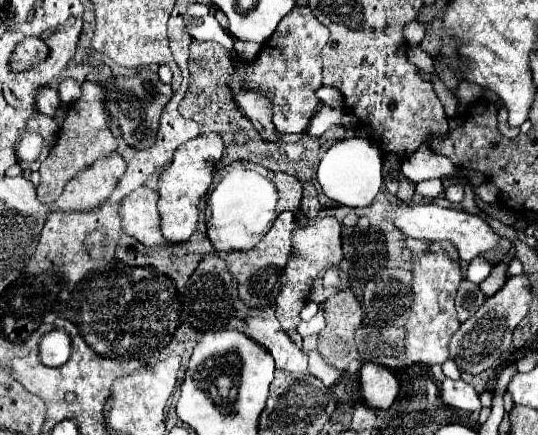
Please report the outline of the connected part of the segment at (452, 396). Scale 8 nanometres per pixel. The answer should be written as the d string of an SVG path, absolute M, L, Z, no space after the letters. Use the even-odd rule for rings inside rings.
M444 379L442 399L444 399L444 403L448 403L448 405L452 405L456 409L464 409L464 411L480 411L482 409L478 393L464 379L458 379L458 381Z

